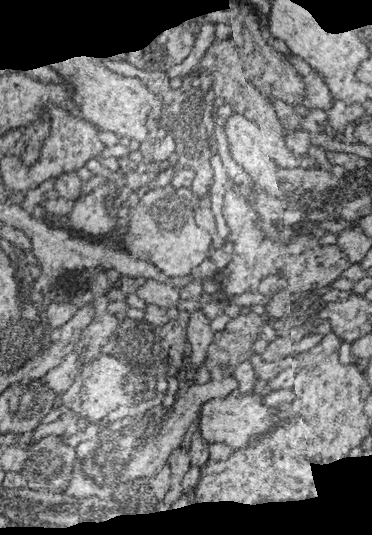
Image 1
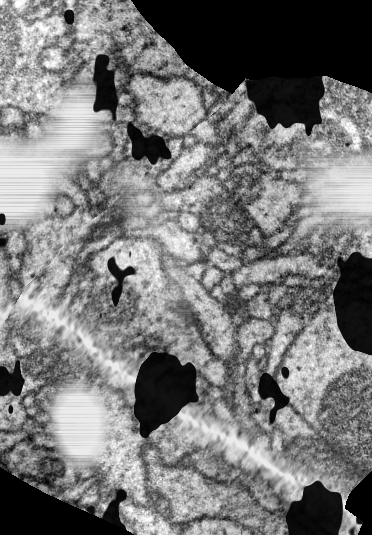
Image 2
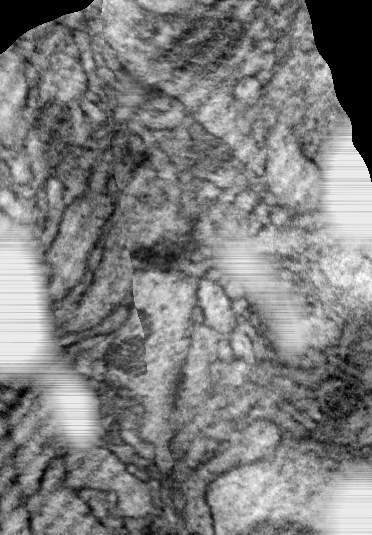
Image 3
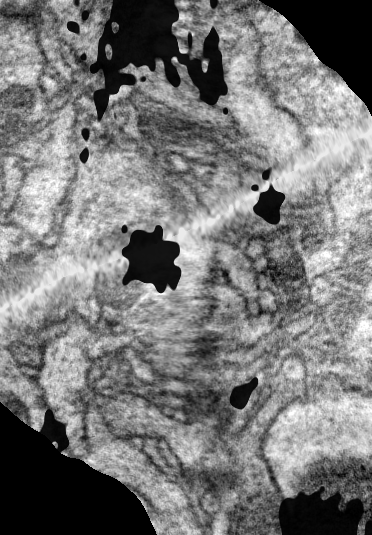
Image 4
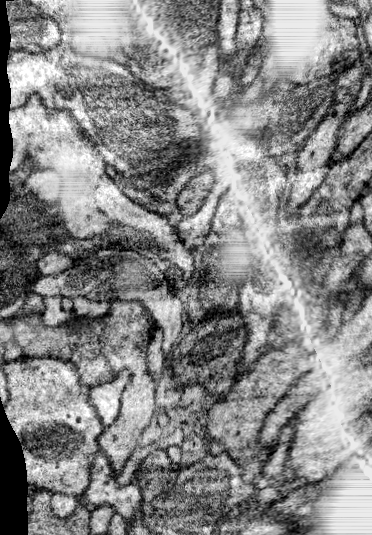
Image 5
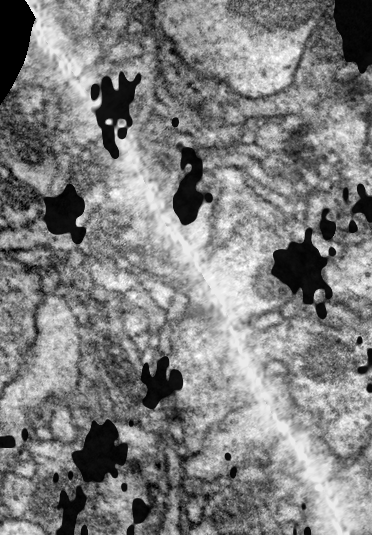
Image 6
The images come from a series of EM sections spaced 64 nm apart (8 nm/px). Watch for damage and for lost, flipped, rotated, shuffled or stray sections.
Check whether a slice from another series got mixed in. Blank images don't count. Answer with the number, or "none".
5

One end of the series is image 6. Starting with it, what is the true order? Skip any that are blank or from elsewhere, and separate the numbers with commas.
6, 4, 3, 2, 1

